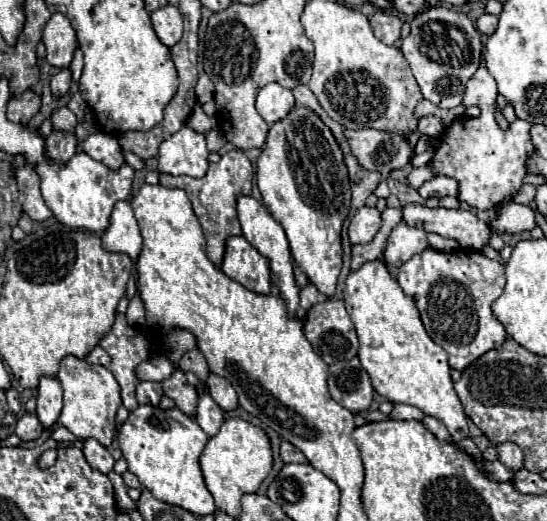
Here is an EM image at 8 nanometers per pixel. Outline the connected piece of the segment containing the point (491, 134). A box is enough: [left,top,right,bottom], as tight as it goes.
[431,111,531,211]

